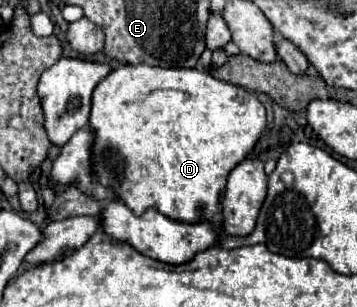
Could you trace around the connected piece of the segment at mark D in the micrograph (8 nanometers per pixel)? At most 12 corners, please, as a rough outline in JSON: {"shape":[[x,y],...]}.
{"shape":[[114,68],[92,178],[140,216],[212,220],[266,128],[200,68]]}

